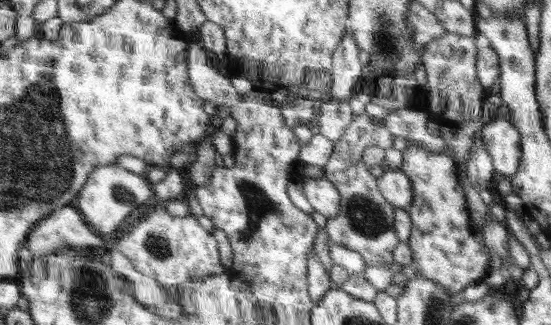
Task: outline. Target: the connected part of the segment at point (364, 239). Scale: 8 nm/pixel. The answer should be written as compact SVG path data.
M366 113L356 115L345 133L333 142L330 160L323 166L324 178L338 190L341 197L338 214L327 218L324 230L333 243L361 254L368 266L390 266L395 262L392 251L398 246L399 240L393 221L395 206L380 194L377 179L363 161L363 152L369 146L386 150L393 147L392 143L393 134L382 125L382 120L372 119Z

